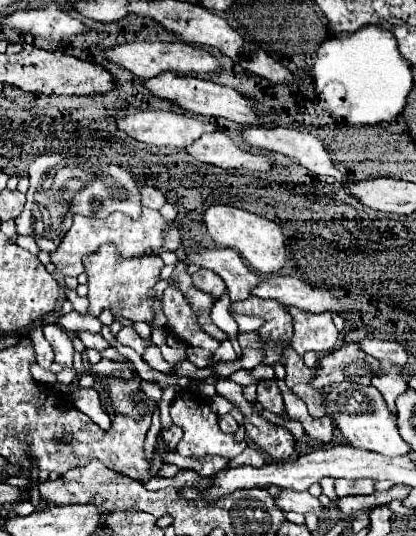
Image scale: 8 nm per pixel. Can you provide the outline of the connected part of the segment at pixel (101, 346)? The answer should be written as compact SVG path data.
M77 332L77 336L83 340L83 344L87 348L95 348L95 350L107 350L111 344L101 336L101 334L91 334L91 332Z

